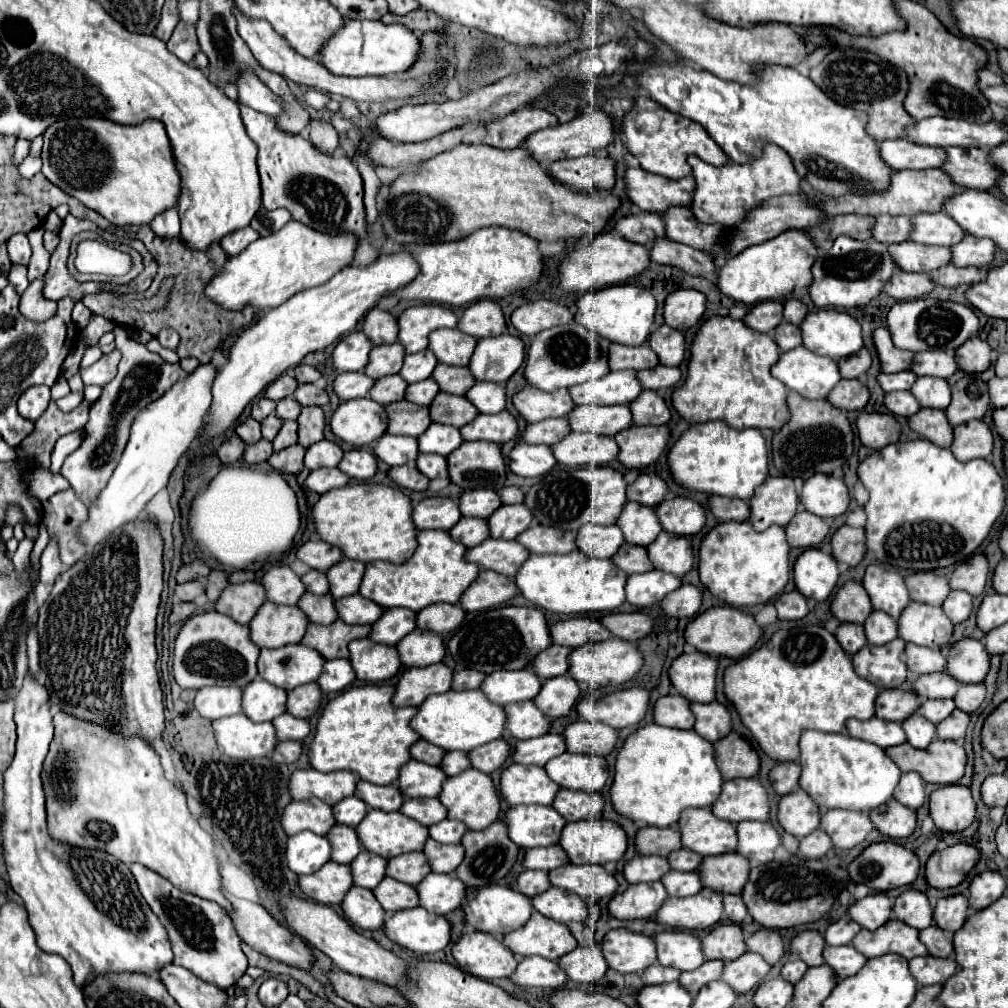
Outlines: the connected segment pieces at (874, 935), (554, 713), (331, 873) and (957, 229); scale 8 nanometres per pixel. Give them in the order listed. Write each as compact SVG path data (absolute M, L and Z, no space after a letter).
M891 918L887 924L883 924L877 930L861 930L853 946L867 958L877 958L889 952L901 954L903 958L911 960L915 956L927 956L925 944L919 940L919 932L907 924L903 924L897 918Z
M563 674L563 676L555 676L555 678L545 680L539 696L535 696L533 702L551 720L555 720L555 718L567 716L575 708L575 704L579 702L579 696L581 696L579 682L573 676Z
M331 860L319 872L299 876L299 886L309 900L319 904L341 904L353 886L351 866Z
M919 212L911 218L911 226L909 240L921 244L951 246L965 236L963 228L945 212Z

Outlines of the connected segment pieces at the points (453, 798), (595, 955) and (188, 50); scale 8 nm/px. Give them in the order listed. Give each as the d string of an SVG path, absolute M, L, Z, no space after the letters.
M469 768L465 772L461 772L459 776L447 778L443 784L443 790L439 794L439 800L447 806L449 818L465 822L469 826L469 830L483 830L487 826L491 826L495 820L499 820L499 814L501 814L501 798L499 798L499 792L497 792L491 776L483 774L475 768Z
M577 946L571 954L559 958L559 966L575 984L593 984L607 972L607 960L601 946Z
M179 22L167 42L167 48L180 60L191 63L200 52L195 26Z

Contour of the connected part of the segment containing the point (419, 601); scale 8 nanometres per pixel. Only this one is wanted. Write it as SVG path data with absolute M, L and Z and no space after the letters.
M421 530L417 534L417 550L403 564L391 564L385 560L367 564L359 594L377 602L383 608L403 606L413 612L423 610L435 602L459 604L459 598L467 590L467 584L473 584L479 576L479 566L465 560L467 548L455 540L447 530Z

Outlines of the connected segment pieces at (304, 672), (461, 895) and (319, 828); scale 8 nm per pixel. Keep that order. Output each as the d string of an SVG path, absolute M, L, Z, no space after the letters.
M287 644L283 648L263 648L259 654L259 676L283 690L317 682L323 672L325 658L303 644Z
M431 872L417 886L421 906L435 914L449 914L453 910L461 910L465 900L465 884L455 874L437 874Z
M303 800L303 802L291 802L283 810L283 830L293 836L303 830L311 830L315 834L327 834L331 826L337 824L333 816L333 808L329 804L323 804L323 800Z

